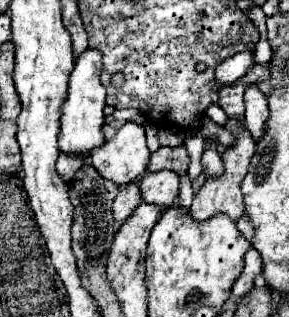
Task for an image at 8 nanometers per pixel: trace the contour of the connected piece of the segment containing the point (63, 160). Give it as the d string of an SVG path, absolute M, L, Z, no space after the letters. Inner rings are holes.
M60 152L56 162L56 171L60 174L64 182L70 182L72 176L82 168L82 164L86 162L88 158L84 156L78 156L78 154L66 154L66 152Z

